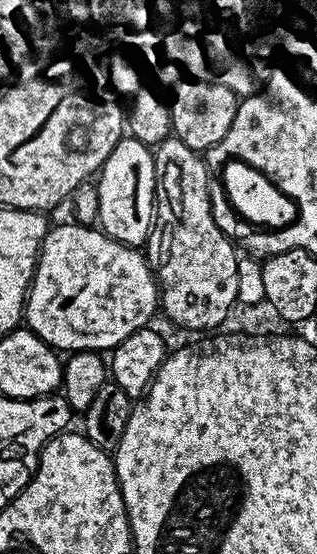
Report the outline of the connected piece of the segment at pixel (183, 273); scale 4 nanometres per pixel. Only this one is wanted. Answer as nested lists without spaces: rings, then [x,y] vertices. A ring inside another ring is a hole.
[[[176,135],[155,145],[156,203],[152,217],[152,229],[146,241],[146,259],[156,278],[158,304],[163,315],[168,316],[182,328],[216,330],[220,323],[229,319],[232,307],[238,303],[238,252],[233,241],[214,222],[208,166],[205,157],[182,143]]]

